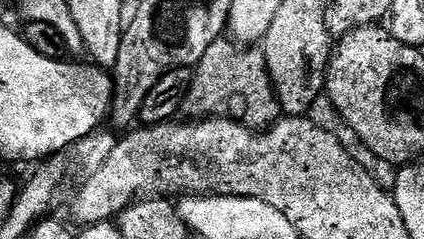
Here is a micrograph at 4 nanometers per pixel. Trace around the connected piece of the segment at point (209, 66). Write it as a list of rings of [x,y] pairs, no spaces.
[[[226,36],[217,38],[212,48],[208,48],[197,66],[193,67],[190,87],[181,109],[190,120],[233,118],[255,132],[270,129],[282,114],[282,105],[278,103],[274,85],[266,70],[265,53],[258,48],[243,48]]]

